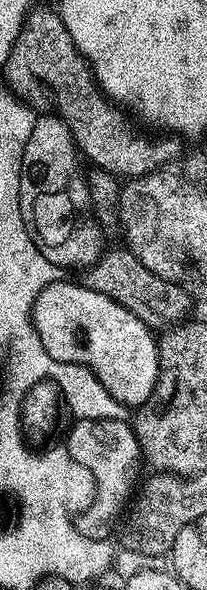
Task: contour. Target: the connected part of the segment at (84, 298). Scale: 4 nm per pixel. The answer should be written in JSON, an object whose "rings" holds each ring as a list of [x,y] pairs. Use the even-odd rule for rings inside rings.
{"rings":[[[59,278],[47,284],[32,303],[32,320],[54,361],[90,369],[124,407],[138,408],[152,399],[159,380],[158,339],[143,320],[108,295]]]}

